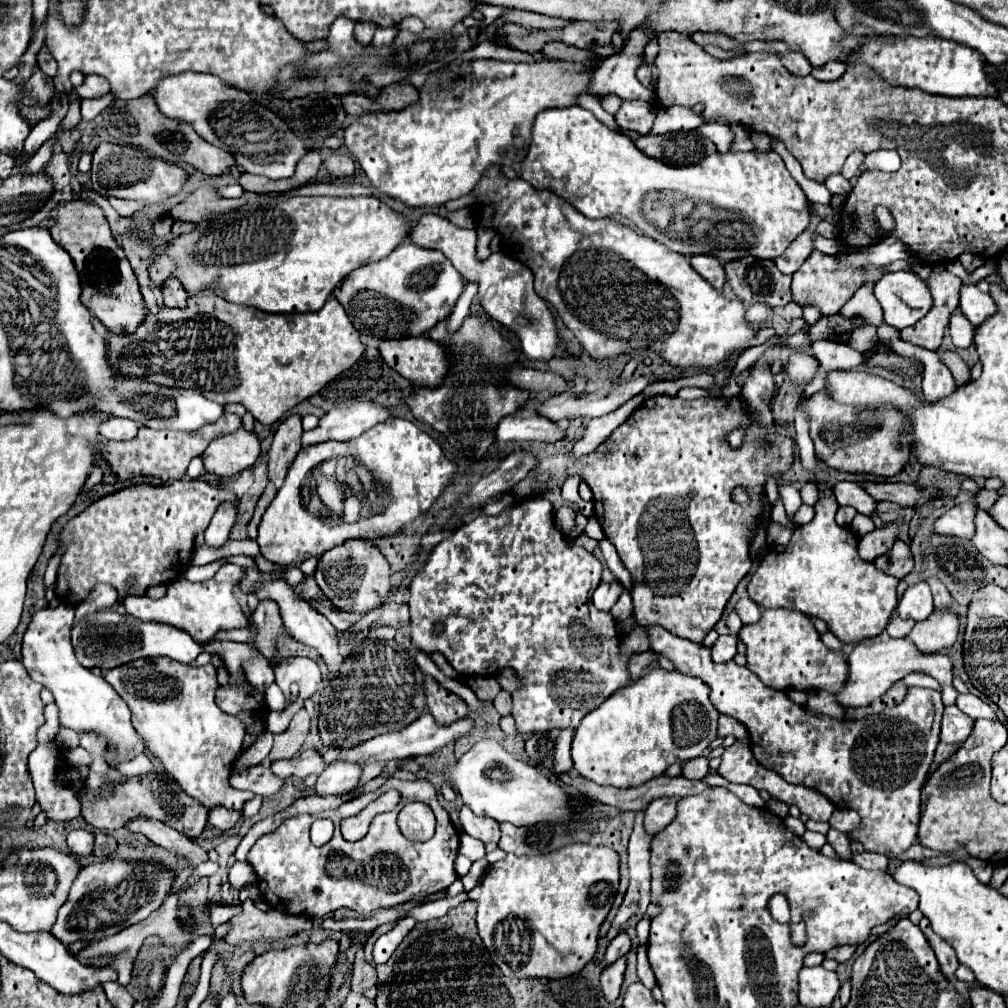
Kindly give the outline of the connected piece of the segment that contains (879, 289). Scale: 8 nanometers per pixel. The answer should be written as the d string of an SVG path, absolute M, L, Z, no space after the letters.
M913 271L885 273L875 285L875 297L883 307L883 321L895 329L915 325L933 305L929 287Z

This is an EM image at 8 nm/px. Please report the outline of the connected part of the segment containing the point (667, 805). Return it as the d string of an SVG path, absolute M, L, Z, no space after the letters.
M659 797L651 801L645 813L645 825L649 833L659 833L663 831L677 815L677 803L679 797Z

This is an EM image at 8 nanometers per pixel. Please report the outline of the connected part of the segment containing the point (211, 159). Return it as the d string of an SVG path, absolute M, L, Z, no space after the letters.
M147 93L147 95L139 97L139 99L133 99L133 101L117 99L115 103L111 103L103 111L103 117L105 117L107 133L117 143L141 147L141 149L149 151L151 155L155 155L155 157L159 157L163 161L169 161L169 163L189 163L195 169L199 169L199 171L203 171L205 175L211 175L211 177L229 173L237 165L235 159L231 157L231 153L227 153L227 151L223 151L223 149L203 141L195 133L195 129L191 125L187 125L185 121L177 121L177 119L165 117L159 111L159 107L155 103L155 97L151 93Z

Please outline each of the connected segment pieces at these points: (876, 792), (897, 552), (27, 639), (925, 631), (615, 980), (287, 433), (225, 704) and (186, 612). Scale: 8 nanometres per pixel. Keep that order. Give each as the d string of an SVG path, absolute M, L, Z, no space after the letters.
M647 627L647 633L653 651L671 659L681 673L699 677L703 683L707 683L711 687L711 703L715 705L715 709L723 715L735 717L747 727L751 749L759 765L779 773L789 783L801 783L823 793L839 809L855 809L861 815L861 825L853 829L849 837L859 841L865 851L881 853L889 859L895 859L913 845L919 825L919 793L933 763L935 747L939 743L939 725L943 713L939 691L911 687L903 703L895 705L893 709L887 709L879 715L867 715L859 721L837 721L829 715L813 713L811 709L793 703L783 691L763 685L759 677L755 677L747 667L739 667L735 661L719 665L713 663L711 651L701 643L677 637L663 627Z
M897 539L893 549L885 557L875 559L875 567L885 571L887 575L903 579L913 569L913 557L911 557L909 545L903 543L901 539Z
M59 603L57 607L45 607L33 613L31 623L23 635L23 651L21 661L31 675L33 681L43 683L59 707L61 727L73 729L77 733L97 731L105 735L107 743L119 751L119 757L125 759L129 755L143 753L143 741L137 737L137 731L131 725L131 711L127 703L115 693L115 689L103 679L85 669L73 653L71 645L71 625L75 619L75 605Z
M953 609L933 611L927 619L917 621L907 635L923 653L937 653L951 647L959 633L959 615Z
M621 957L615 963L611 963L609 967L605 967L605 971L601 973L601 991L607 1001L615 1001L619 997L625 967L627 967L627 957Z
M299 415L287 417L275 433L271 449L267 451L269 481L275 485L275 491L281 489L285 475L287 475L287 469L289 469L291 461L295 461L295 457L301 449L301 433L303 433L303 429L301 429L301 417Z
M229 677L227 685L219 685L217 693L215 693L215 701L217 705L229 713L239 717L247 731L245 731L245 743L243 743L243 751L249 749L255 739L259 735L263 735L265 731L265 721L267 721L267 703L261 691L257 691L253 685L249 685L245 679L237 681L233 677Z
M223 565L219 571L203 581L203 583L191 583L183 575L167 583L167 593L161 599L151 599L151 597L137 597L137 595L127 595L123 599L123 607L127 613L143 619L143 621L163 621L169 625L175 625L183 631L187 631L195 641L207 643L217 635L219 631L229 631L229 629L243 629L249 625L249 619L241 613L239 603L233 597L233 587L241 581L243 577L243 567L237 565Z

